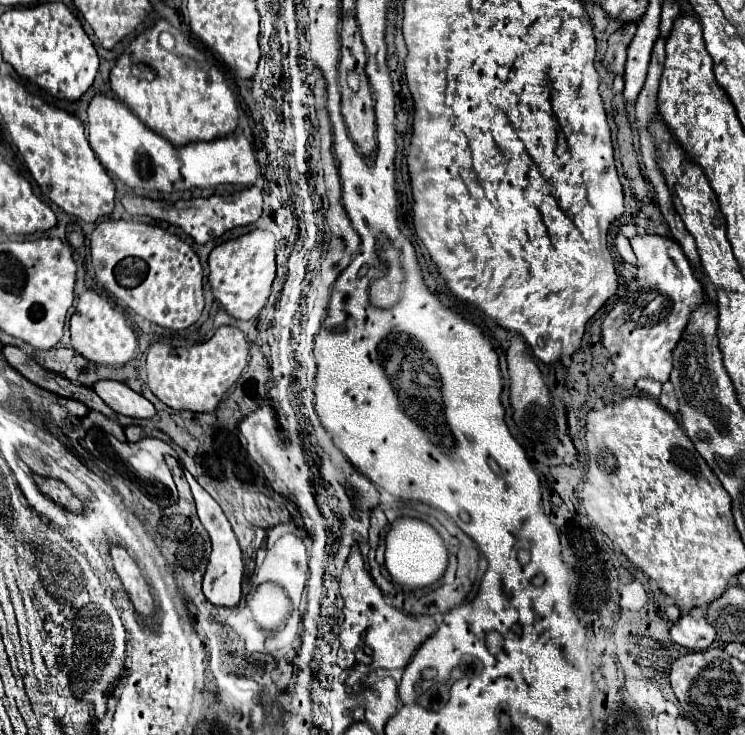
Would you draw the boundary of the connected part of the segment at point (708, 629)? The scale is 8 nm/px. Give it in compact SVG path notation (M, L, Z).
M682 614L680 620L670 628L670 638L672 642L688 648L688 650L706 650L714 638L716 630L706 622L706 618L692 618L690 614Z

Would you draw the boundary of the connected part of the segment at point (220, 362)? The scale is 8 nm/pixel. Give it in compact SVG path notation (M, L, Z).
M222 326L202 344L174 348L168 344L152 344L146 356L146 374L152 394L172 410L214 412L226 390L240 378L248 364L250 344L246 334L234 326Z

